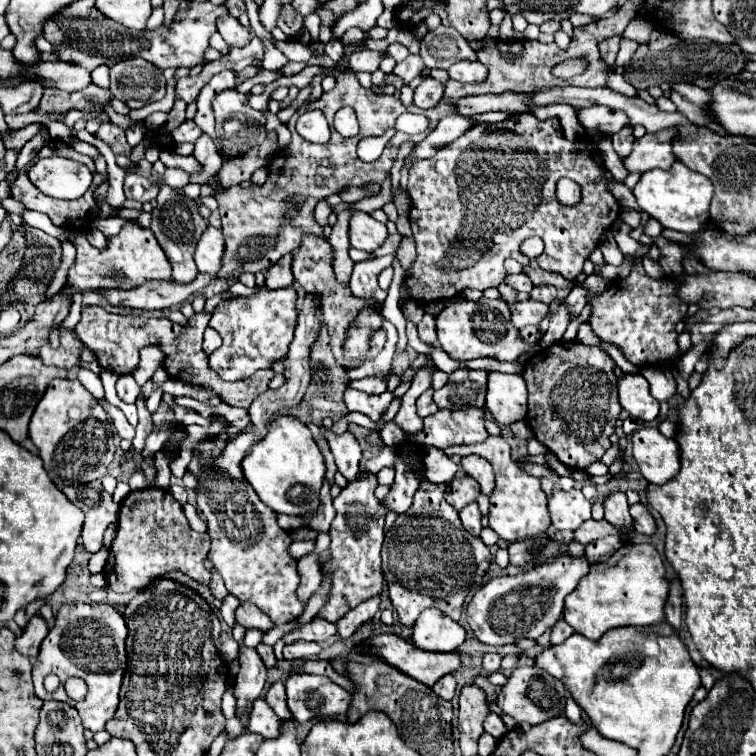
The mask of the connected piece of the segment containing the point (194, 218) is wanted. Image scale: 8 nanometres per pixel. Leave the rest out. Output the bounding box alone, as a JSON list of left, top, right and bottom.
[151,185,207,283]

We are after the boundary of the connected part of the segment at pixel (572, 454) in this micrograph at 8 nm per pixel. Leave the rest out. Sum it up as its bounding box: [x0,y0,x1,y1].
[523,341,621,469]

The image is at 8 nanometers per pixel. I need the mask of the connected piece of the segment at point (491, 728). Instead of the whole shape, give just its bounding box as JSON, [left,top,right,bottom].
[485,713,507,739]

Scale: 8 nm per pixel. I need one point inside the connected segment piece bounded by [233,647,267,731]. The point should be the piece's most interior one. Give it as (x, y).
(250, 683)

